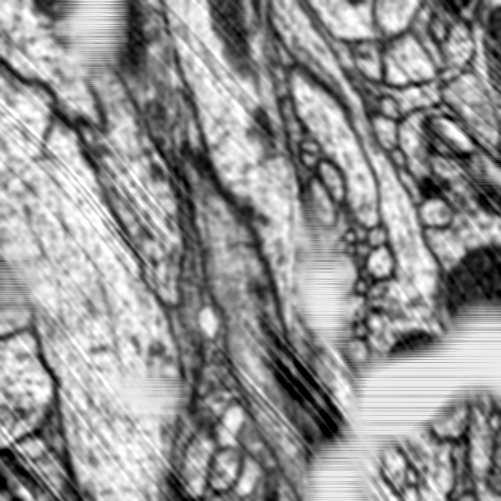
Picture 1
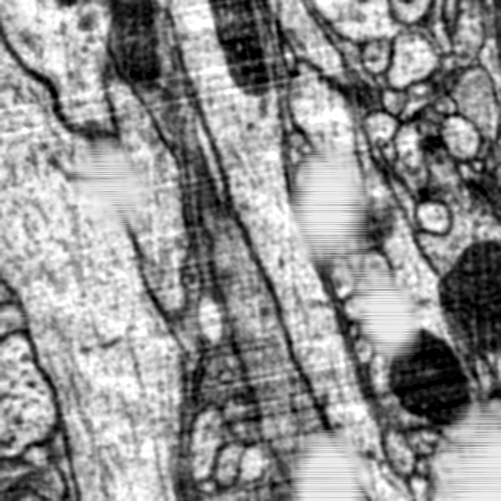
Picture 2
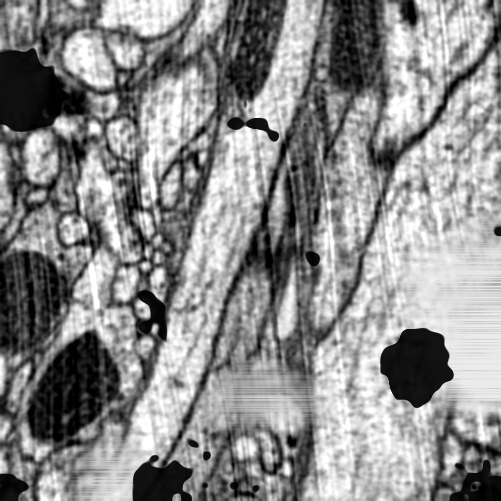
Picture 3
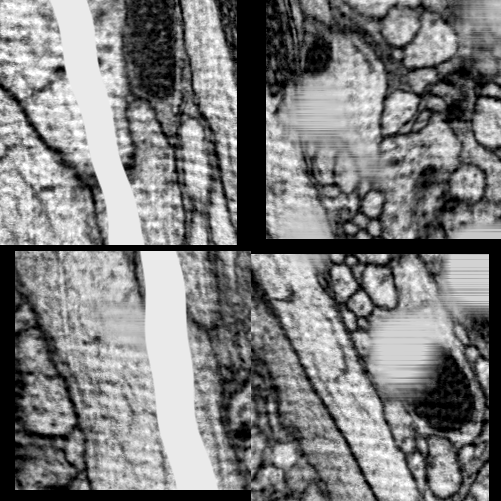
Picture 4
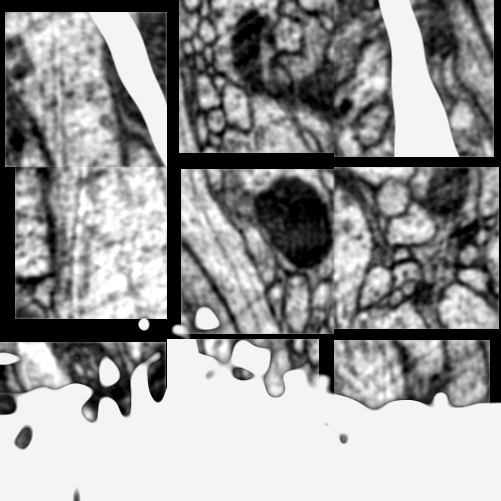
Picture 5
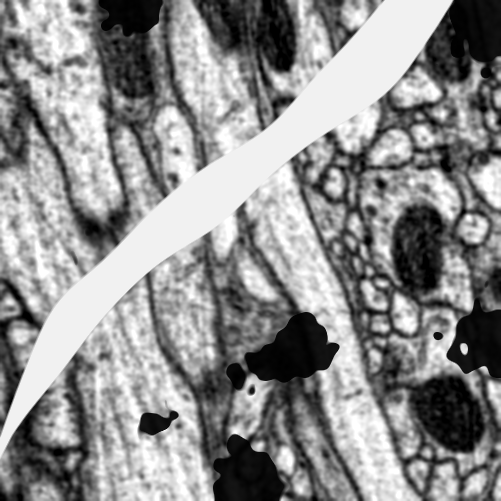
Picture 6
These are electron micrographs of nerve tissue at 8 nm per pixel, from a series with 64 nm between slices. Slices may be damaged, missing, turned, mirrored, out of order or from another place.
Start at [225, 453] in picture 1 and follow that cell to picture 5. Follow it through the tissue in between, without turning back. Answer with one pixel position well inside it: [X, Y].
[371, 127]

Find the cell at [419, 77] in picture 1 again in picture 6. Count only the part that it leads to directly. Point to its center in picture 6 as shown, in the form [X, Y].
[418, 88]

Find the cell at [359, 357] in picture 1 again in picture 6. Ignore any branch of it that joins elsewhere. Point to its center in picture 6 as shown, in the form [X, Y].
[376, 359]

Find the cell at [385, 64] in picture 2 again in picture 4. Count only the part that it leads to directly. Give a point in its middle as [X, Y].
[400, 28]

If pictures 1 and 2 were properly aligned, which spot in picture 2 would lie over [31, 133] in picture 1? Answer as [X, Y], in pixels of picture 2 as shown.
[33, 127]

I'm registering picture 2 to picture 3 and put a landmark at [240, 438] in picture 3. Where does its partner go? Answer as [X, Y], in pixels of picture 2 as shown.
[265, 449]

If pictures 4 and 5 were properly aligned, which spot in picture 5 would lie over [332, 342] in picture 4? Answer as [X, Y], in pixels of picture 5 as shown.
[189, 180]

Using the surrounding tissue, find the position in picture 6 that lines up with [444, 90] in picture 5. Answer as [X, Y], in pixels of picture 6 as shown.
[268, 440]

